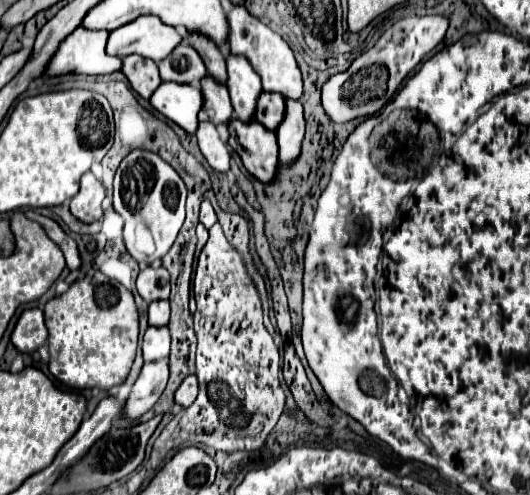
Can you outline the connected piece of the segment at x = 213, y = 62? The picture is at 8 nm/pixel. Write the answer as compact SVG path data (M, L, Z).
M185 32L185 38L203 58L203 62L207 66L207 74L211 74L213 78L217 78L223 84L225 76L227 76L227 70L225 70L225 58L223 58L219 46L211 38L207 38L203 34L197 34L197 32L193 32L193 34Z

